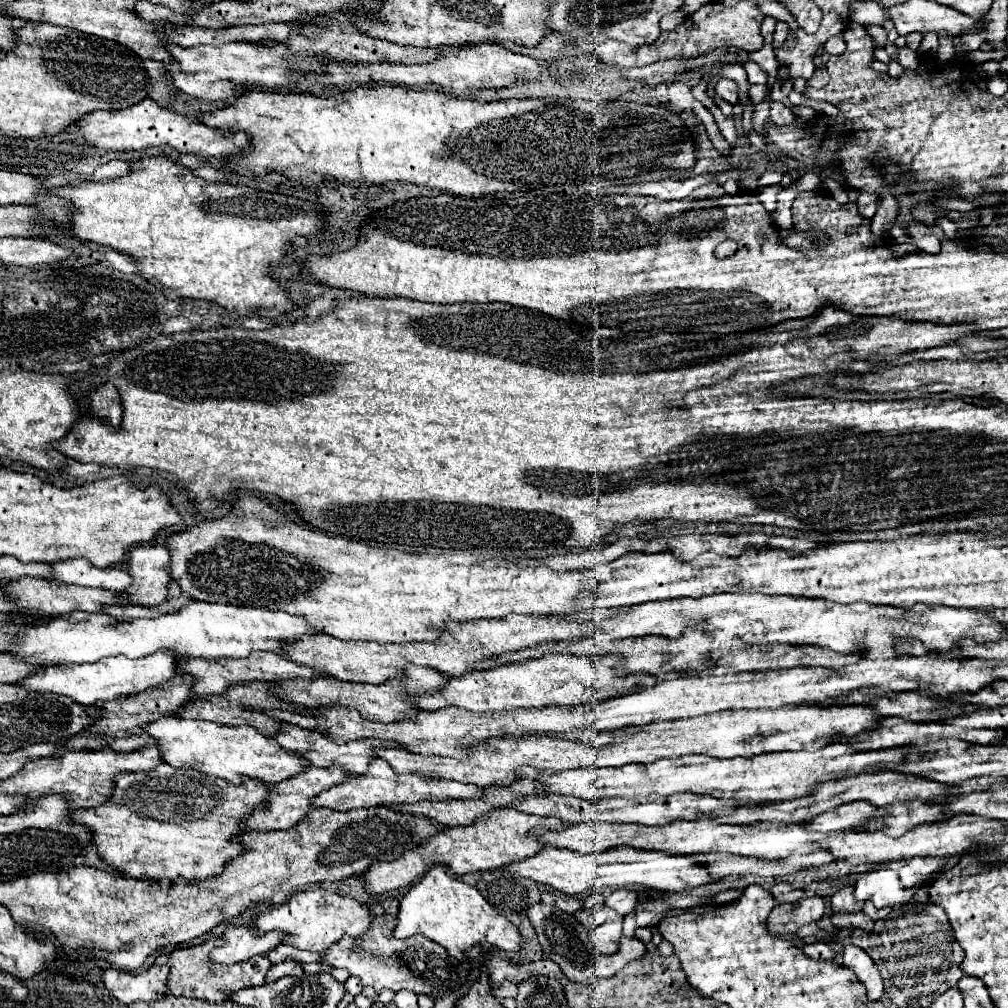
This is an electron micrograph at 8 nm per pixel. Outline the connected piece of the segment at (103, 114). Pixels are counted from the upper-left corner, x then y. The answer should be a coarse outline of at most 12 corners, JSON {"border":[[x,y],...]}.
{"border":[[153,99],[79,119],[99,151],[169,145],[223,159],[249,135],[231,135]]}

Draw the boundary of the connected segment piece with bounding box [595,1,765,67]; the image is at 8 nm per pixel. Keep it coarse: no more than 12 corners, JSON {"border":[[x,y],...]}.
{"border":[[753,1],[707,3],[655,43],[619,53],[596,43],[611,67],[695,57],[719,45],[753,52],[765,15]]}

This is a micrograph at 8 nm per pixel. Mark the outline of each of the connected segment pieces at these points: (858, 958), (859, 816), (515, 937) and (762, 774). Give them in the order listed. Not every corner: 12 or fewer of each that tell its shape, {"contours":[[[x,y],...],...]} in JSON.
{"contours":[[[845,945],[843,965],[855,971],[869,999],[883,997],[883,979],[873,959]],[[845,803],[815,815],[813,831],[837,833],[877,815],[871,803]],[[431,867],[401,899],[393,935],[455,959],[519,951],[517,927],[475,887]],[[909,747],[715,759],[537,773],[547,791],[589,801],[707,793],[787,801]]]}

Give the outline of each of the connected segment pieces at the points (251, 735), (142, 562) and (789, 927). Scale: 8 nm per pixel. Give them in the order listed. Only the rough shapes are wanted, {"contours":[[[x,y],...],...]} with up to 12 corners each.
{"contours":[[[163,717],[163,761],[235,785],[309,767],[249,725]],[[165,545],[129,551],[133,603],[155,607],[167,601],[171,553]],[[819,895],[775,905],[767,917],[773,935],[787,937],[823,917]]]}

